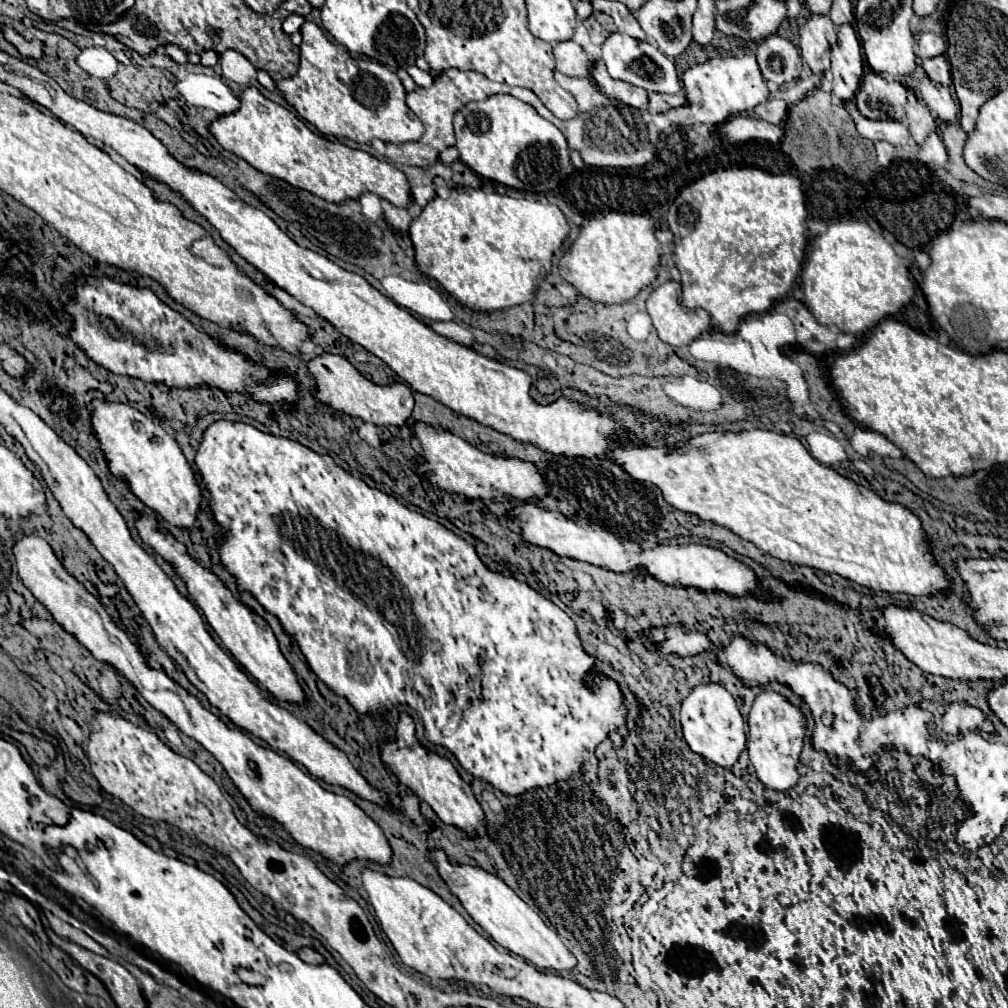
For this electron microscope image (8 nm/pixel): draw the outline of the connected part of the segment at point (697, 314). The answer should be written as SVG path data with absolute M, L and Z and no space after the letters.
M667 281L649 295L647 313L651 315L659 339L669 345L689 345L711 329L707 311L687 309L681 303L681 285L677 281Z

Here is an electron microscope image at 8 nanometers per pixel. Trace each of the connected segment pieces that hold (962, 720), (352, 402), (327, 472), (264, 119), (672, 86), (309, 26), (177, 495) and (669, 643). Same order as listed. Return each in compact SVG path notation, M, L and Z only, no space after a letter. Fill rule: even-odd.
M949 701L941 705L941 723L947 735L961 735L963 731L987 731L991 735L997 733L991 719L977 707L967 701Z
M321 353L307 363L309 373L315 377L315 399L331 409L363 419L367 423L387 427L395 425L401 427L407 417L411 415L411 389L405 383L391 383L391 385L377 385L371 379L363 377L345 357L333 353Z
M217 421L217 423L213 423L213 425L203 433L203 439L201 439L201 445L199 445L195 463L197 463L197 467L199 467L201 475L203 475L203 481L207 483L207 487L209 487L209 491L211 491L211 499L213 499L213 505L215 505L215 519L217 519L219 523L225 523L225 525L229 527L229 535L227 535L227 539L223 541L221 549L219 549L219 553L221 553L221 563L225 565L225 569L227 569L233 577L237 577L237 587L239 587L239 589L253 593L253 595L257 597L257 601L259 601L269 613L273 613L275 617L279 617L283 629L289 631L289 635L293 635L293 639L299 643L303 655L307 657L309 667L313 667L313 671L317 673L317 677L319 677L327 687L333 687L333 691L337 691L337 695L345 697L359 713L375 713L375 711L381 713L383 709L387 709L387 707L391 707L391 705L409 705L409 707L413 707L413 709L419 713L419 717L423 719L425 737L427 737L431 743L443 745L443 747L447 747L449 751L453 751L455 757L457 757L457 761L463 765L463 769L467 769L473 777L479 777L479 779L489 781L493 787L501 789L501 791L507 793L507 795L517 795L517 793L523 793L523 791L527 791L527 789L553 785L555 781L569 779L569 777L577 775L577 773L579 773L579 767L581 767L581 763L583 763L583 759L585 759L585 753L587 753L587 751L593 751L593 749L607 737L609 731L613 731L613 729L617 729L619 725L625 723L623 697L621 697L621 691L619 691L619 687L617 687L615 681L601 677L601 679L599 679L599 685L597 685L597 691L591 691L591 689L583 683L585 673L593 667L593 657L589 657L589 655L583 651L583 647L581 647L581 643L579 643L579 639L577 639L577 633L575 633L575 623L567 617L567 613L563 613L555 603L547 601L543 595L539 595L537 591L533 591L529 585L519 583L519 581L513 579L513 577L503 577L503 575L499 575L499 573L489 571L489 569L481 563L481 559L477 557L473 545L469 545L467 541L463 541L461 537L457 537L453 531L445 529L441 523L437 523L437 521L433 521L433 519L427 519L425 515L421 515L421 513L417 513L417 511L409 511L405 505L401 505L401 503L399 503L397 499L393 499L391 495L385 495L385 493L381 493L381 491L377 491L377 489L365 487L365 483L363 483L361 479L357 479L357 477L353 477L353 475L347 475L341 467L337 467L329 455L313 453L311 449L303 447L303 445L297 443L297 441L291 441L291 439L285 439L285 437L275 437L275 435L271 435L271 433L263 433L263 431L259 431L259 429L251 427L251 425L245 425L245 423ZM477 657L483 657L483 663L481 663L481 673L483 673L483 677L481 677L481 699L479 699L479 701L469 701L467 707L463 709L459 721L457 721L457 719L451 717L451 715L453 715L453 701L455 701L455 699L453 699L453 687L457 687L459 683L469 681L469 679L473 677L473 673L479 671L479 667L477 667ZM415 675L421 675L421 677L425 679L425 683L431 687L431 695L429 695L429 697L425 697L421 691L417 691L417 687L415 687Z
M247 87L241 95L241 109L213 121L211 133L223 149L245 159L255 169L283 179L293 187L305 189L329 203L359 199L359 195L367 191L397 207L409 207L409 203L413 203L411 185L403 171L361 149L351 149L313 133L293 111L269 101L257 87Z
M613 33L605 43L603 43L603 53L601 59L607 65L607 71L613 79L627 81L631 85L643 87L647 91L655 93L679 93L681 91L681 81L677 85L677 71L671 59L667 59L655 45L647 41L637 41L629 35Z
M305 21L301 27L303 43L301 43L301 65L299 71L279 81L279 91L285 101L311 125L315 125L323 135L333 135L337 139L351 139L355 143L371 143L373 139L381 139L385 143L405 143L417 141L423 135L423 123L411 113L405 105L405 89L399 77L381 65L375 59L353 59L345 47L331 43L323 29L313 21Z
M95 399L91 403L91 419L111 473L125 479L131 491L167 523L187 531L197 531L195 525L203 493L177 441L159 423L123 403Z
M681 625L665 627L665 629L651 629L645 631L649 641L659 643L661 653L677 653L677 655L695 655L709 647L709 641L701 633L687 633Z

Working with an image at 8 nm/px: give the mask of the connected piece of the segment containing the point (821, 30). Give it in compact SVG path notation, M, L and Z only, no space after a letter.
M811 15L811 19L801 27L799 31L799 49L801 49L801 57L807 61L807 65L811 67L813 73L823 73L829 69L829 55L831 55L831 43L829 39L837 37L835 35L835 25L829 19L829 15Z

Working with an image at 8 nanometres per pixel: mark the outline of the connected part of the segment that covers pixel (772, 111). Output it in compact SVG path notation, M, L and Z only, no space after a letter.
M771 99L763 105L761 117L773 125L781 125L787 119L787 103L783 99Z

